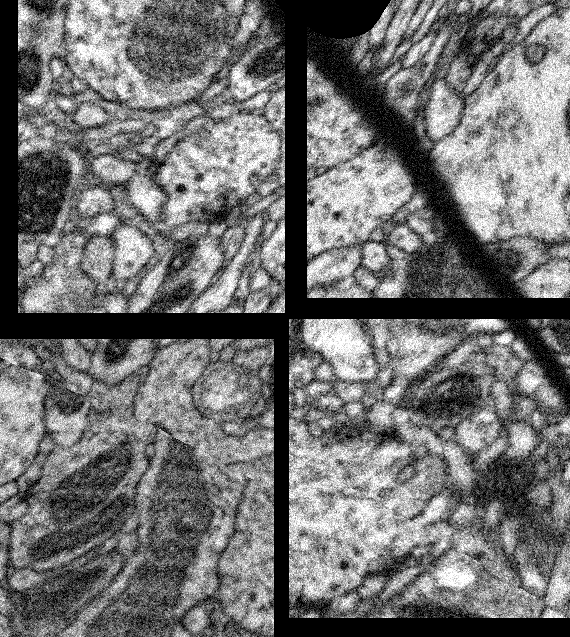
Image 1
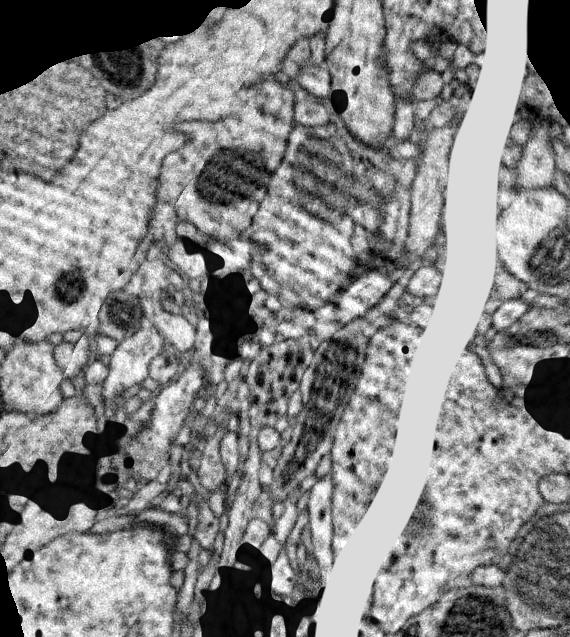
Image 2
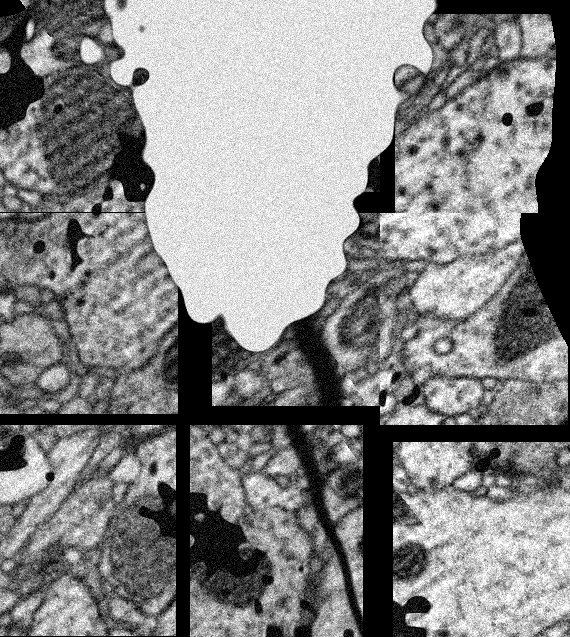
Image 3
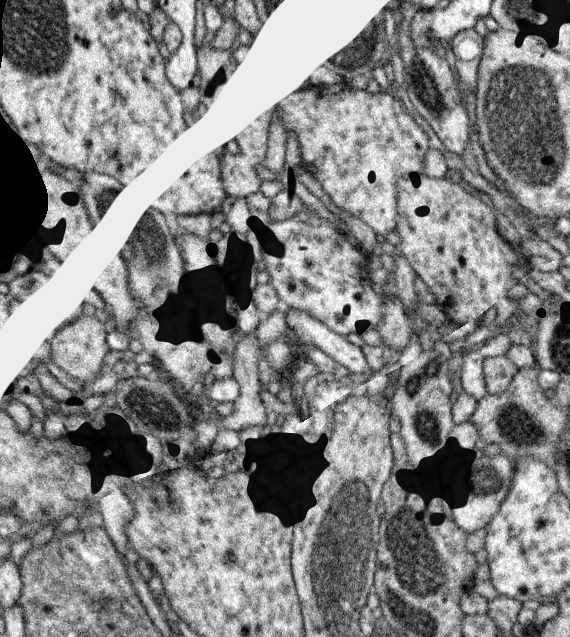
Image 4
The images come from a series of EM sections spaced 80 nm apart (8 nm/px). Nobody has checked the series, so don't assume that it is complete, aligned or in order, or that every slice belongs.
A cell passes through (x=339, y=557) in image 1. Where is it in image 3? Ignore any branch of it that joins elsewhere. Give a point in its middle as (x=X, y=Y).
(x=249, y=587)

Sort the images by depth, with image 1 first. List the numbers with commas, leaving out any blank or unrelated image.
1, 4, 3, 2

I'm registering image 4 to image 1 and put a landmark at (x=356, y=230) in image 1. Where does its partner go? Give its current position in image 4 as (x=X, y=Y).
(x=286, y=279)

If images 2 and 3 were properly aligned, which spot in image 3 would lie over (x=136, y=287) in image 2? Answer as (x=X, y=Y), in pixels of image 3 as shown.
(x=341, y=503)

